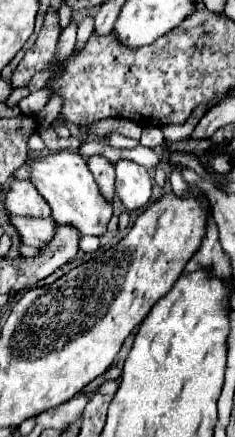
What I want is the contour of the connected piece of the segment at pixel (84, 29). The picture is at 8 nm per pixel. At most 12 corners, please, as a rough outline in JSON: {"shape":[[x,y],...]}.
{"shape":[[85,16],[77,30],[75,52],[93,34],[93,16]]}

